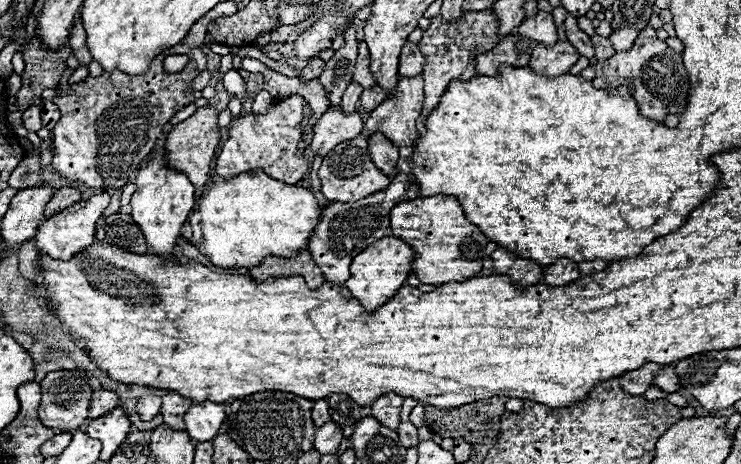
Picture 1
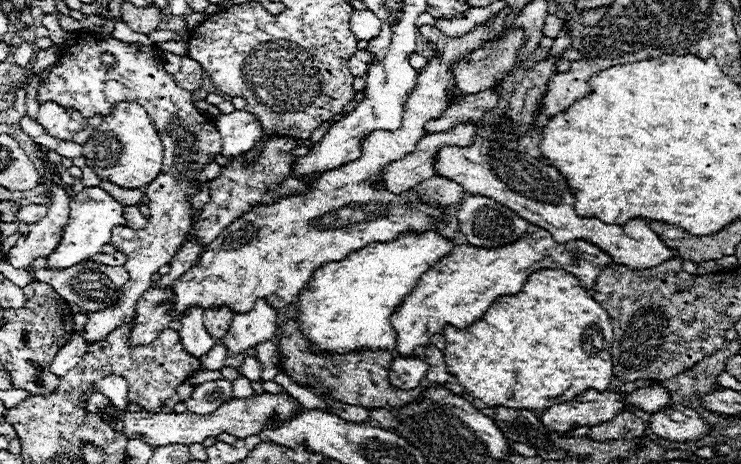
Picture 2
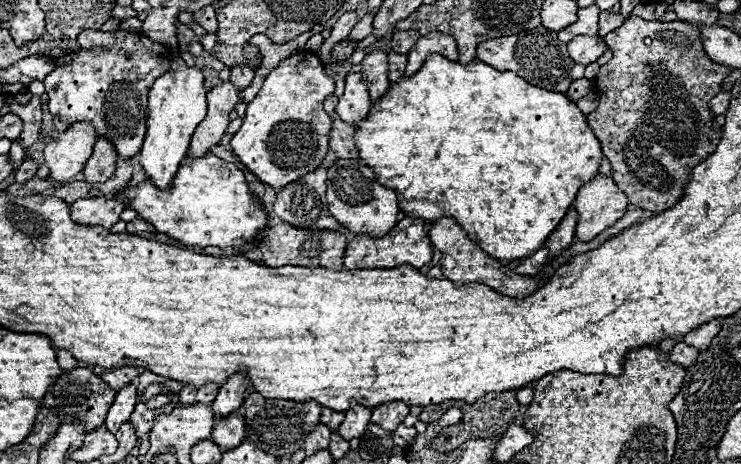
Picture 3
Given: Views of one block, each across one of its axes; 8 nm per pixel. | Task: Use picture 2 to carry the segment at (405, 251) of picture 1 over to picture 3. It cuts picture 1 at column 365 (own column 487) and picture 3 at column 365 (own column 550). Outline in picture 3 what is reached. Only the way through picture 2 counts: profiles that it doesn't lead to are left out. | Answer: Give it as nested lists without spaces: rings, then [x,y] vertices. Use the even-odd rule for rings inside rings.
[[[404,218],[398,222],[386,236],[382,238],[368,238],[356,236],[348,242],[344,250],[344,268],[358,270],[358,268],[396,268],[400,264],[410,264],[416,270],[424,268],[432,258],[432,244],[426,234],[426,224],[420,218]]]

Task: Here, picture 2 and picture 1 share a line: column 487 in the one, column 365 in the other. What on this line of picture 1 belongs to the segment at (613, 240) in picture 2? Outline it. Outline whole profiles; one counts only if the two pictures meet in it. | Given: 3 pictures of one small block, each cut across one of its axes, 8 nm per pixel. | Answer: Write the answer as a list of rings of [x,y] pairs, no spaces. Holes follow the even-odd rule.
[[[358,136],[354,140],[346,140],[340,146],[336,146],[330,154],[324,156],[322,166],[318,170],[318,176],[322,180],[322,194],[332,202],[356,202],[360,198],[366,198],[378,190],[384,190],[392,180],[384,176],[370,160],[368,156],[368,138]]]

